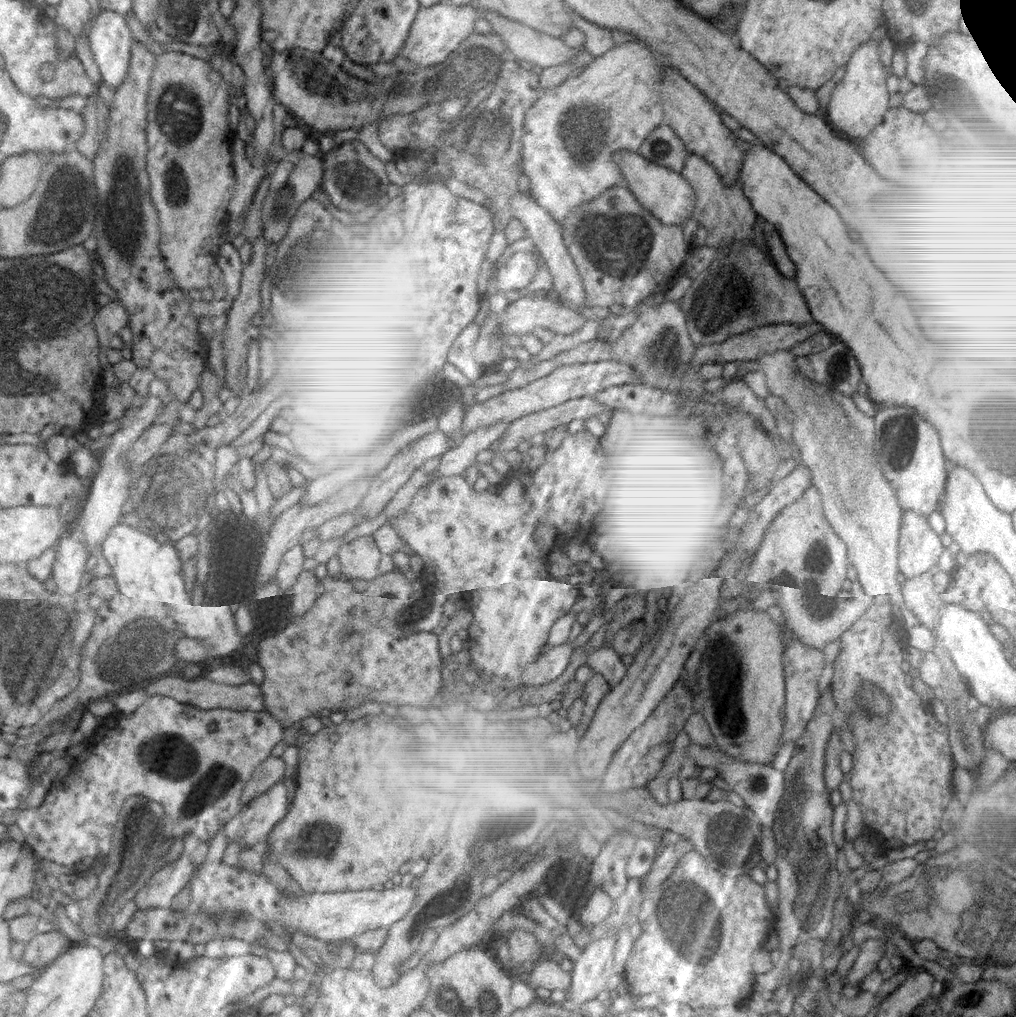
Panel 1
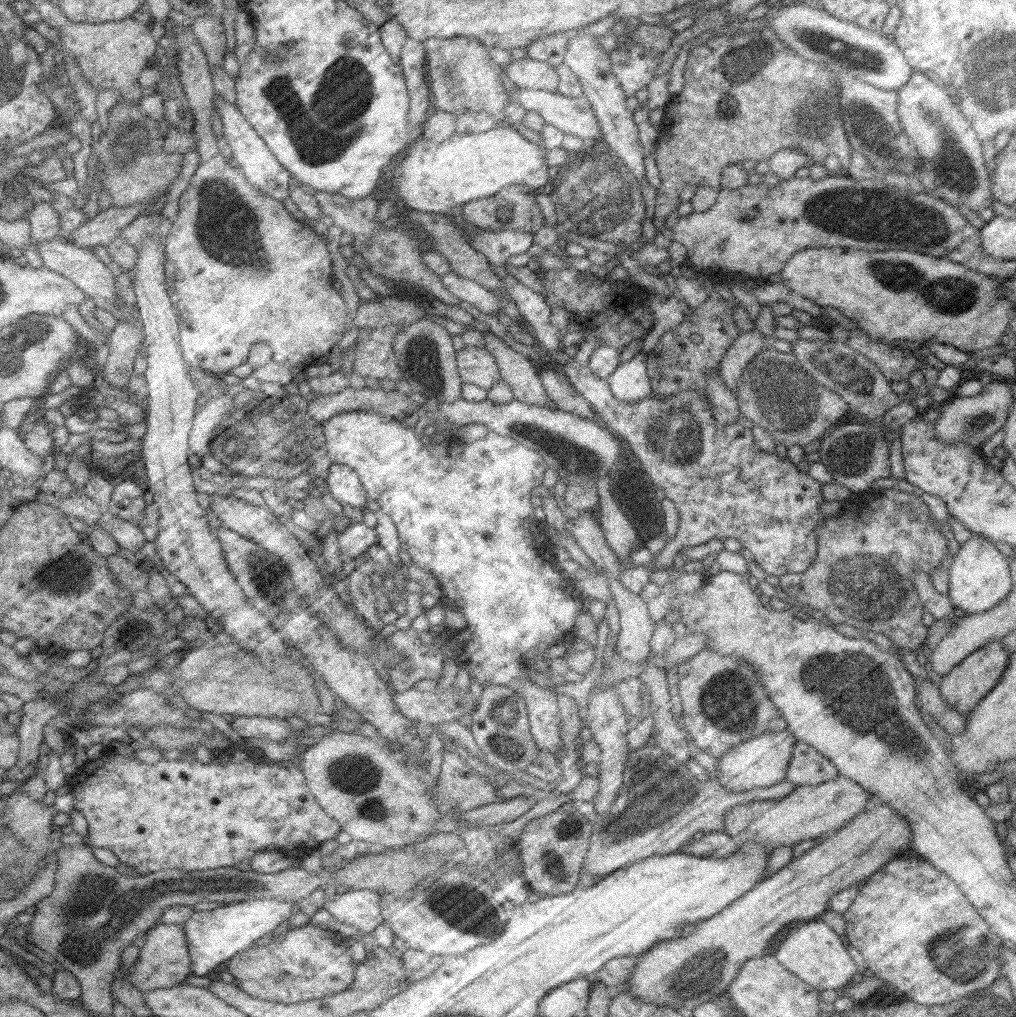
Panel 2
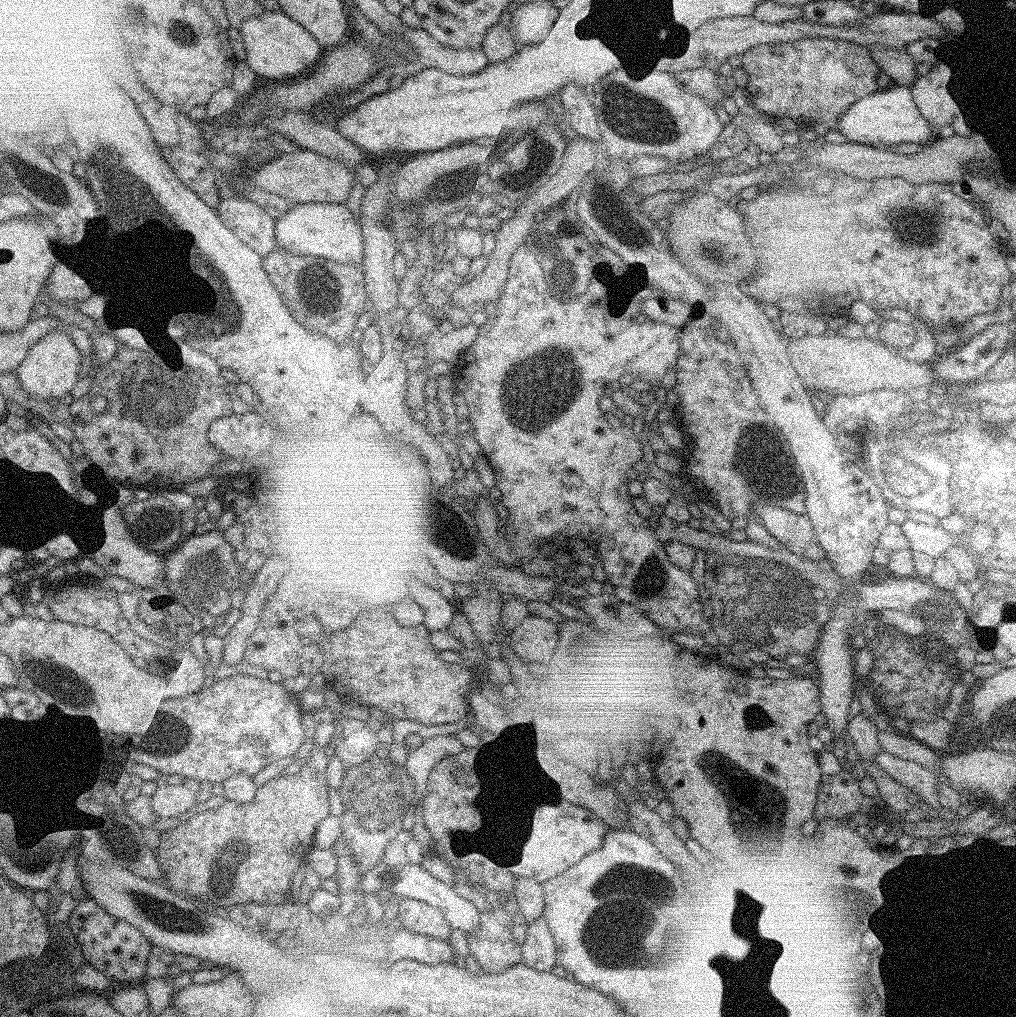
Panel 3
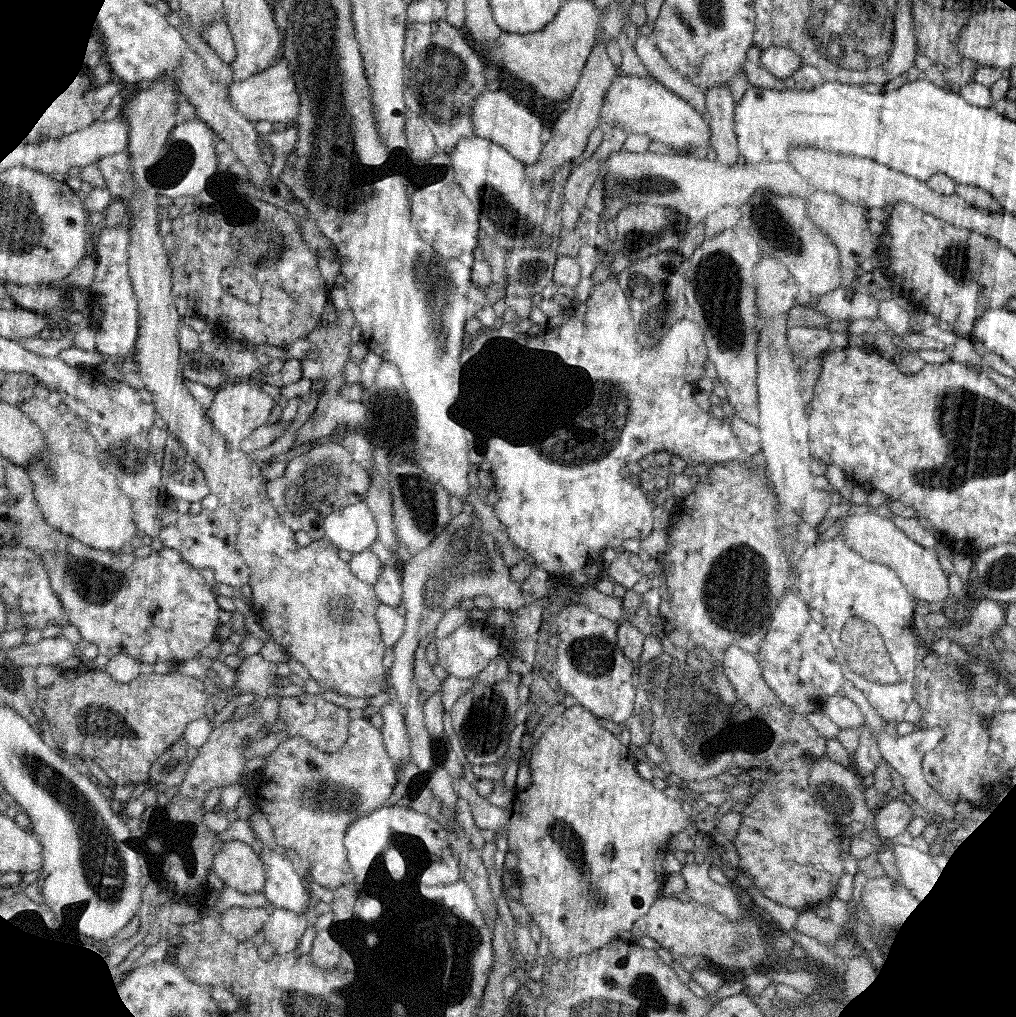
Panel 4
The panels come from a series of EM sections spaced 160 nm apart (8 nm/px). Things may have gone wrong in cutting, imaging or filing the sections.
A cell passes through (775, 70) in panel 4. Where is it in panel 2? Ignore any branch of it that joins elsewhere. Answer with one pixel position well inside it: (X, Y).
(565, 1007)

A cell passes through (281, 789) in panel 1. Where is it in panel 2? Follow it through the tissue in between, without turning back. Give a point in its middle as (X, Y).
(251, 152)

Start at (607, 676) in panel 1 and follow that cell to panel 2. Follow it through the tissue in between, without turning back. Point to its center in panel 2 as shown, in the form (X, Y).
(353, 541)

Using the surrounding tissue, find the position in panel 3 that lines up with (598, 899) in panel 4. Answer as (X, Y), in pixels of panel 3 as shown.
(766, 806)

